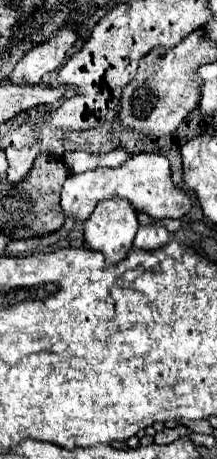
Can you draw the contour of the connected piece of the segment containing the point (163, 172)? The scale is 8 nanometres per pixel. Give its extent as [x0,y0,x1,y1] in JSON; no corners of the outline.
[62,152,192,222]

